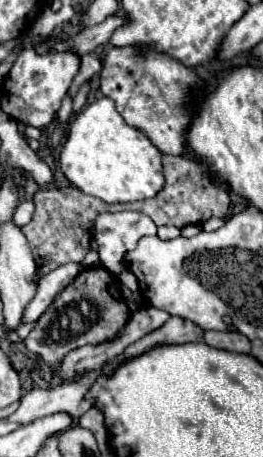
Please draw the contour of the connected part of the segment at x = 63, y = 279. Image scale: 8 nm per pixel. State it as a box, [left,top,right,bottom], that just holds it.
[21,262,83,324]

